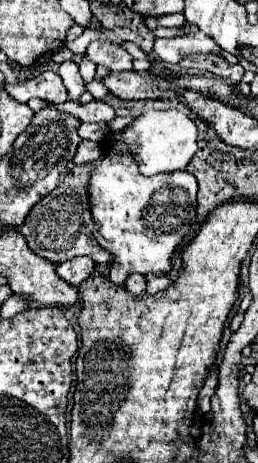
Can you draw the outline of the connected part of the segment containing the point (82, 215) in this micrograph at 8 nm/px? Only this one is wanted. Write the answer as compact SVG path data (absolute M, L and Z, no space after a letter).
M81 164L73 168L73 174L65 178L57 190L53 190L49 196L45 196L25 218L25 222L17 228L19 234L25 238L27 246L41 258L61 264L65 260L71 260L75 256L89 256L95 264L111 264L109 252L103 250L97 240L93 238L93 218L87 204L87 176L89 176L89 164Z

